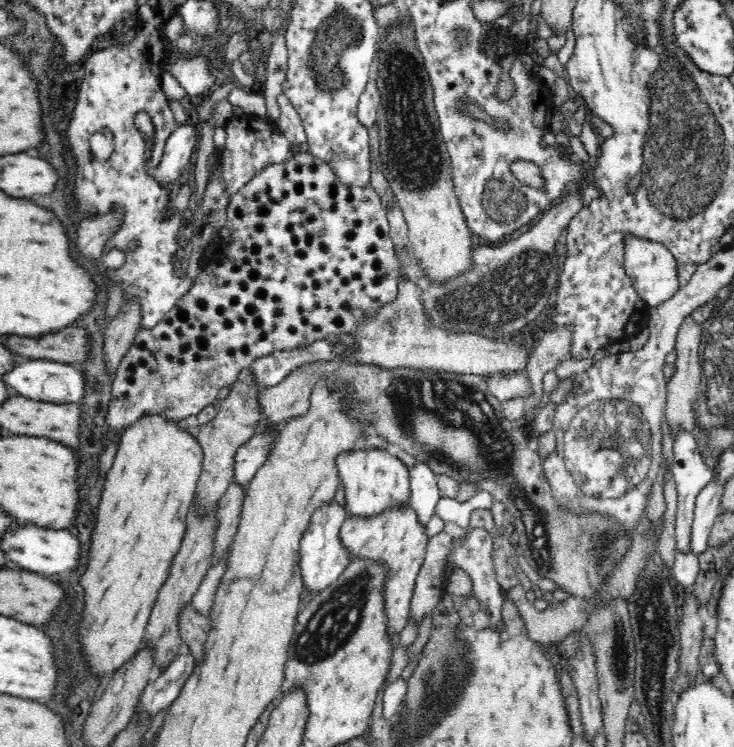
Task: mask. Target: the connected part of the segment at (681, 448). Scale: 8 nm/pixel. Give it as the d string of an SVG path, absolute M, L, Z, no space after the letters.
M678 432L676 442L673 443L674 460L671 468L677 488L677 512L676 512L676 548L682 553L692 553L689 542L693 525L696 496L712 480L713 468L707 466L697 447L696 436L691 432Z

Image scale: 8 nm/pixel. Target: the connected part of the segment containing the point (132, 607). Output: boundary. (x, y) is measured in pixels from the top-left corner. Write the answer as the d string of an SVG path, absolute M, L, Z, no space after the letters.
M146 415L138 420L132 426L126 427L126 430L120 434L120 441L117 453L113 460L111 468L106 473L106 480L104 480L104 490L100 492L100 499L93 505L94 526L92 526L92 540L90 540L90 550L88 553L88 564L86 564L86 571L80 577L79 583L82 585L85 594L85 605L83 607L83 619L79 622L79 638L80 644L83 644L83 656L85 661L90 664L89 670L95 676L99 676L100 680L105 683L109 679L109 674L116 672L123 666L127 660L130 660L140 649L144 640L146 624L152 612L152 606L156 602L158 590L164 584L165 580L170 577L172 569L172 560L180 550L182 538L184 538L184 530L186 530L186 519L188 509L193 505L194 496L196 495L196 488L201 475L203 467L203 452L200 444L189 434L178 426L178 421L169 419L168 417L160 415Z

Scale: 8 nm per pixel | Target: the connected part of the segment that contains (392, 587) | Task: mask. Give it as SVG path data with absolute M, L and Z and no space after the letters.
M410 504L400 509L388 509L379 515L369 517L348 516L340 528L340 539L350 558L380 561L385 567L384 612L388 633L399 634L409 620L411 598L422 562L426 556L428 536L426 529L418 521L418 515Z

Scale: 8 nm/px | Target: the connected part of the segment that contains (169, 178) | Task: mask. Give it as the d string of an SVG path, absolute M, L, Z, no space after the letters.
M191 120L179 127L168 136L164 146L164 156L156 168L152 168L152 176L160 183L160 187L172 187L172 183L182 174L182 171L194 150L197 149L199 130L198 125Z

